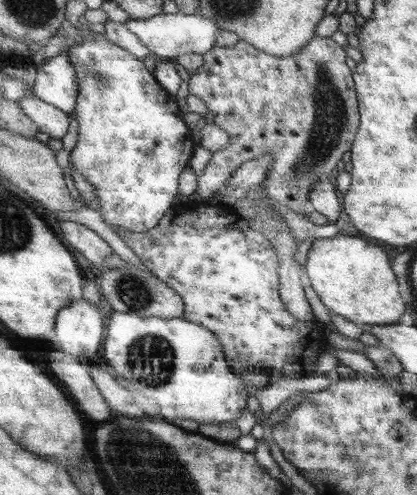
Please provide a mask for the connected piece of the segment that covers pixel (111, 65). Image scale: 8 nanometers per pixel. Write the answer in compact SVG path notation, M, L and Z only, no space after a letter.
M82 29L85 37L80 43L70 42L68 47L68 54L70 54L72 65L75 66L75 73L78 76L79 95L76 101L76 109L74 119L78 122L80 129L78 129L78 142L74 149L70 152L70 160L73 163L73 170L80 171L89 183L92 183L96 188L96 196L98 196L98 204L100 204L100 215L103 216L104 221L113 227L114 231L124 230L130 232L145 232L149 229L155 228L159 221L167 215L170 208L174 207L174 196L179 193L179 178L184 171L185 166L188 166L190 157L194 154L194 141L192 141L192 133L190 129L184 125L182 117L180 117L180 109L176 105L176 96L169 94L167 90L160 85L156 80L155 74L151 73L144 65L143 60L134 57L132 53L123 46L116 45L115 42L110 41L106 35L94 33L90 29Z

